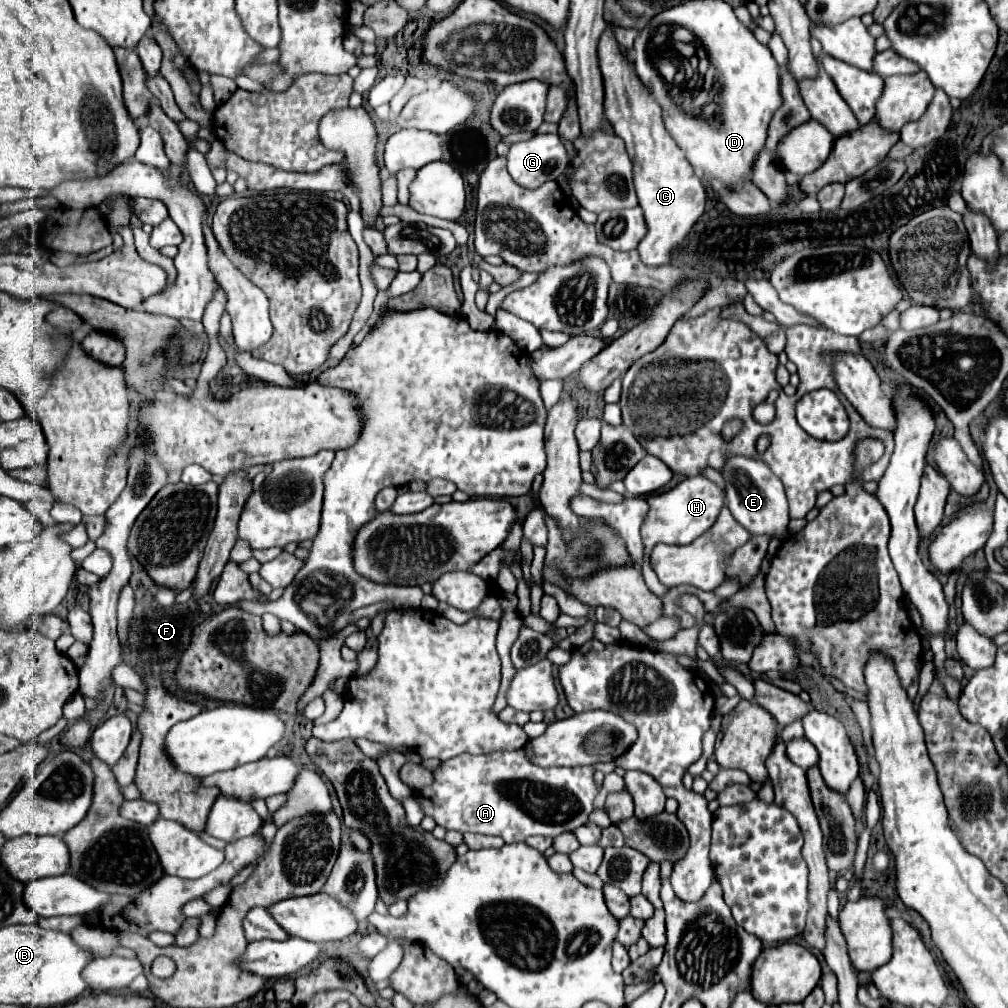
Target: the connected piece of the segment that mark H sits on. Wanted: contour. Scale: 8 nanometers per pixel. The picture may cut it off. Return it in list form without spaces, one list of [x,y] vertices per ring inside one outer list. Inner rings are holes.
[[[694,476],[694,478],[686,478],[684,482],[680,482],[678,486],[674,486],[672,490],[668,490],[664,494],[648,496],[646,502],[650,504],[650,512],[646,514],[646,522],[642,524],[644,561],[641,570],[650,590],[657,596],[661,596],[668,591],[668,588],[660,583],[650,566],[649,557],[654,544],[658,544],[658,542],[690,544],[692,540],[696,540],[702,532],[706,532],[716,522],[718,512],[724,506],[724,496],[722,496],[720,488],[714,482],[710,482],[706,476]]]

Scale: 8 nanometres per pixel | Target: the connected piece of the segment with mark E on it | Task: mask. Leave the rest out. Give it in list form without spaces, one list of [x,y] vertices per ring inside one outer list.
[[[730,458],[724,466],[724,482],[726,482],[726,496],[728,496],[728,508],[734,514],[734,518],[750,530],[752,536],[770,536],[784,540],[788,536],[788,500],[784,494],[782,482],[772,474],[772,470],[764,462],[756,462],[752,458]]]

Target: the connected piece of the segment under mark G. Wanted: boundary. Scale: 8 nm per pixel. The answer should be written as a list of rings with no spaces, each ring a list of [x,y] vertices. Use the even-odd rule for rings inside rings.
[[[536,134],[526,142],[512,144],[508,152],[508,172],[524,188],[538,188],[548,180],[558,180],[566,164],[568,154],[558,134]]]

